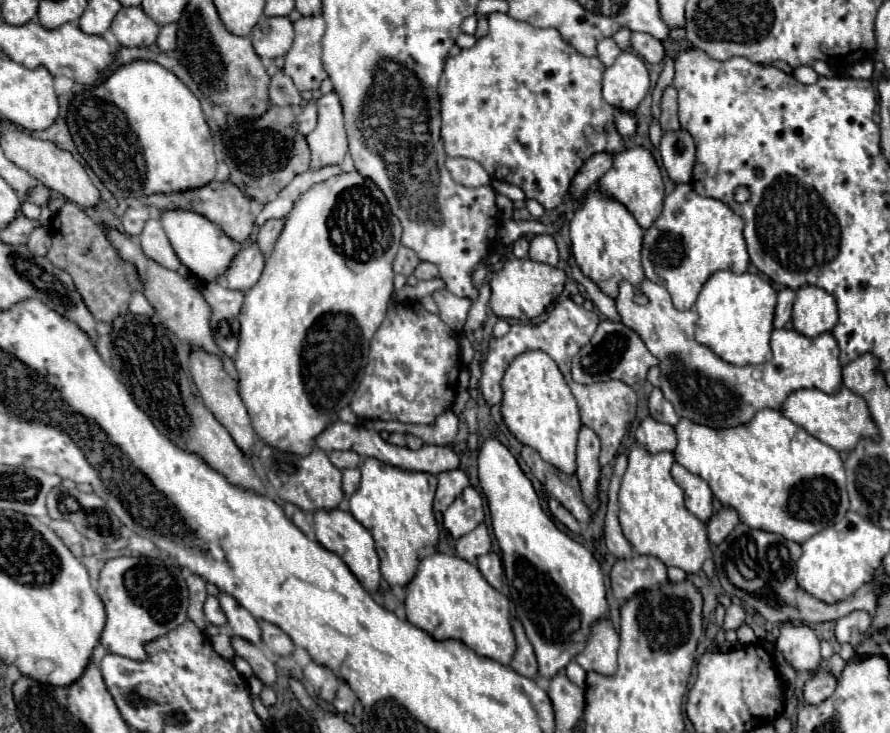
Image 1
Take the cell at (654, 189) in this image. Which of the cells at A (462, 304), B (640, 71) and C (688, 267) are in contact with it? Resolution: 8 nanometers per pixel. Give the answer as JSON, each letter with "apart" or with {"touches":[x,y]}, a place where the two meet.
{"A":"apart","B":"apart","C":{"touches":[659,214]}}

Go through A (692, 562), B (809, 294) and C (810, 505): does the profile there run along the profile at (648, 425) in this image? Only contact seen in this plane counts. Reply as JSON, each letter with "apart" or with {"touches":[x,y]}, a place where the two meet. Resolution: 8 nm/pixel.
{"A":{"touches":[649,450]},"B":"apart","C":{"touches":[676,438]}}

